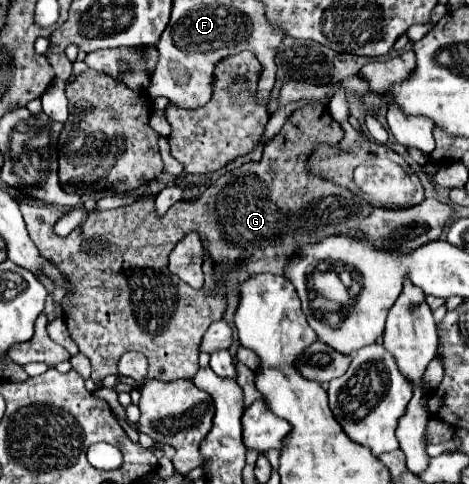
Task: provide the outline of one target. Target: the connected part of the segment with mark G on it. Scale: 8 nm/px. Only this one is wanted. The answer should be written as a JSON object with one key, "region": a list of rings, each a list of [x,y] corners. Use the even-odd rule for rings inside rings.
{"region":[[[287,81],[279,91],[279,107],[285,107],[291,101],[307,101],[307,105],[295,109],[281,127],[281,131],[265,143],[263,159],[243,163],[241,167],[219,175],[195,201],[181,199],[175,205],[171,205],[163,217],[155,217],[153,197],[143,197],[119,209],[93,213],[67,239],[61,239],[53,233],[53,223],[65,211],[69,211],[69,207],[55,209],[47,205],[35,205],[29,201],[23,201],[19,205],[23,219],[27,223],[29,237],[33,237],[33,243],[37,245],[41,257],[45,257],[45,261],[49,261],[51,265],[57,265],[57,269],[65,273],[69,287],[73,289],[73,293],[65,297],[65,323],[79,351],[91,361],[93,381],[103,381],[107,375],[117,375],[117,361],[125,351],[141,351],[149,359],[147,379],[159,379],[159,381],[191,379],[193,373],[197,373],[199,343],[205,331],[209,329],[209,325],[221,319],[225,311],[225,301],[223,301],[223,289],[217,287],[215,293],[203,293],[201,289],[191,289],[179,277],[173,277],[169,273],[167,257],[175,247],[175,243],[189,231],[197,231],[201,235],[201,241],[209,247],[215,265],[231,265],[235,261],[243,261],[251,275],[265,271],[281,275],[295,247],[299,247],[301,243],[317,243],[319,239],[335,233],[353,235],[355,231],[363,231],[369,237],[369,241],[373,241],[377,247],[401,249],[401,251],[411,251],[427,241],[435,241],[441,237],[443,227],[453,217],[451,205],[445,205],[437,199],[425,199],[423,203],[409,209],[371,207],[367,201],[353,195],[349,189],[337,187],[331,181],[323,181],[307,173],[305,159],[311,153],[311,149],[319,141],[337,143],[345,135],[341,125],[329,115],[327,101],[331,95],[333,95],[331,83],[313,85],[303,81]],[[87,237],[107,239],[111,243],[109,251],[97,251],[91,255],[83,253],[81,239]]]}

